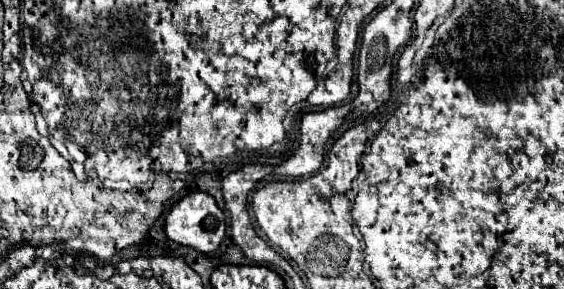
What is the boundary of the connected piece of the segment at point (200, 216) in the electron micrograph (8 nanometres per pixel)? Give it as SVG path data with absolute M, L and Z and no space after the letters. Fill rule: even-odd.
M190 193L170 209L170 213L166 215L164 231L172 241L180 245L188 245L200 253L214 253L226 235L226 217L212 195Z

